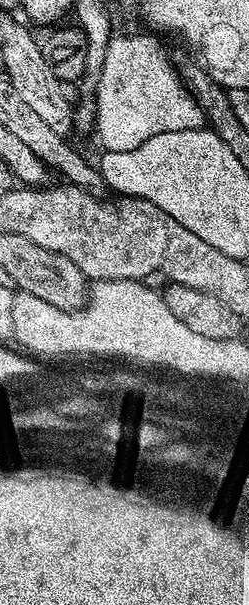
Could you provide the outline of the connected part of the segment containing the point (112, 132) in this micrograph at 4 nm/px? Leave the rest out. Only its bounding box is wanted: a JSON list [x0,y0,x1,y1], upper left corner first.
[95,35,202,151]

